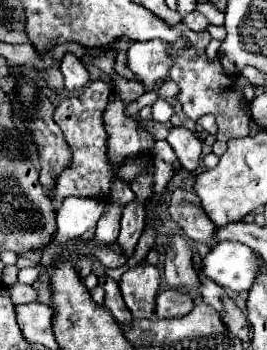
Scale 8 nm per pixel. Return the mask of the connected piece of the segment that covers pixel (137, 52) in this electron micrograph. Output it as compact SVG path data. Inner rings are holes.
M160 39L150 41L136 41L128 49L128 67L142 79L144 87L150 91L158 79L166 79L172 57L170 57L172 45L166 45Z

